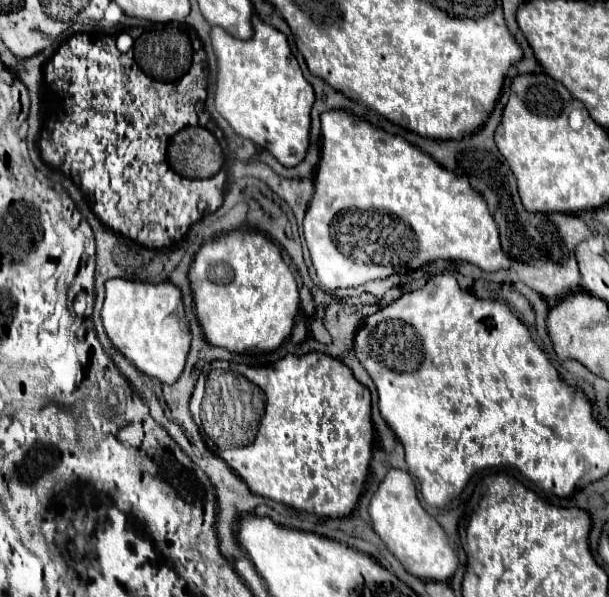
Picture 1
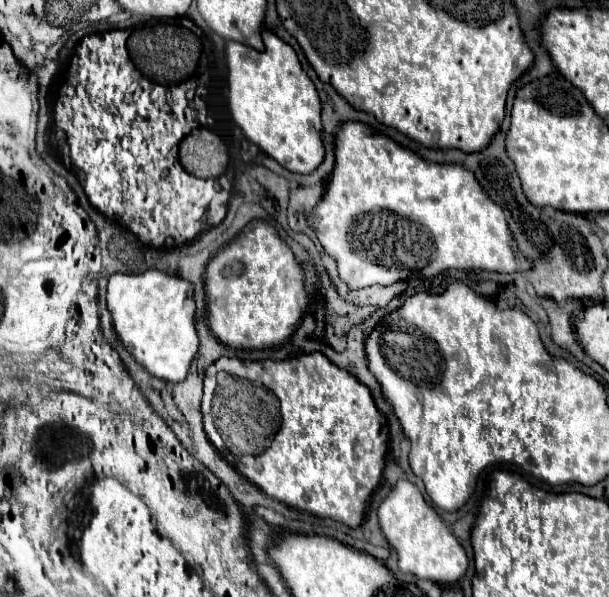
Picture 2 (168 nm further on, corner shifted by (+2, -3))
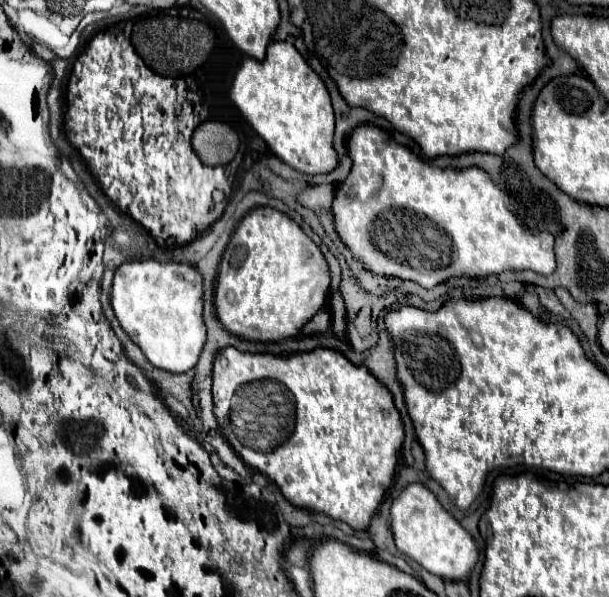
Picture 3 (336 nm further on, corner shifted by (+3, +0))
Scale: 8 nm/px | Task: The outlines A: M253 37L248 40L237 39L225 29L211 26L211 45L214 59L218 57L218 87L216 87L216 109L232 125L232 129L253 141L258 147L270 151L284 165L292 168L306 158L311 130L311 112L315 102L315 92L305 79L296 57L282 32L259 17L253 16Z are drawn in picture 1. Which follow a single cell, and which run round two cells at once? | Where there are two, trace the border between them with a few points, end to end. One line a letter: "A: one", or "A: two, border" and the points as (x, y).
A: one

